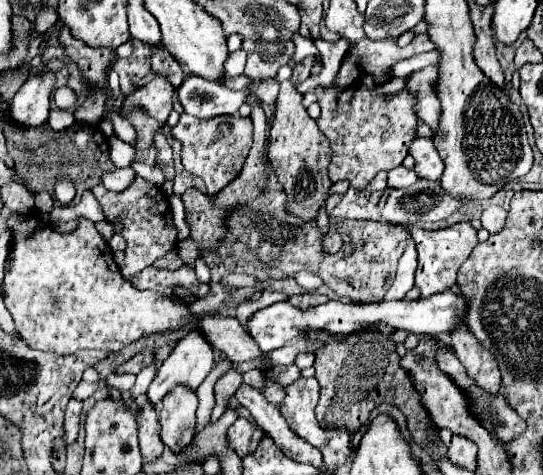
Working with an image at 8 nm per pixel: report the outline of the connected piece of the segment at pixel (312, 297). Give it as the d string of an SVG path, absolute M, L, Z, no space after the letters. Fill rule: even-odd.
M305 292L305 294L297 294L297 296L291 296L289 302L295 304L295 306L301 306L301 308L311 308L311 306L317 306L317 304L325 304L329 298L319 294L319 292Z

